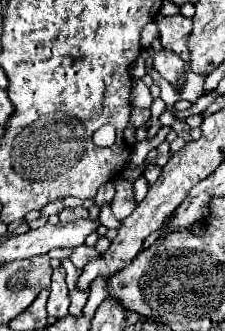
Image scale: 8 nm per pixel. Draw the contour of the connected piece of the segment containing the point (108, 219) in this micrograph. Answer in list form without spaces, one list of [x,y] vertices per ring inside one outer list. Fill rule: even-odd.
[[[105,203],[105,205],[101,207],[99,219],[101,219],[101,223],[103,223],[107,229],[119,229],[119,227],[121,227],[121,221],[115,219],[113,213],[111,213],[111,203]]]

